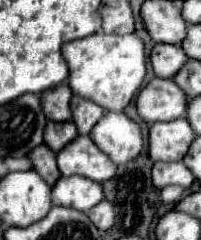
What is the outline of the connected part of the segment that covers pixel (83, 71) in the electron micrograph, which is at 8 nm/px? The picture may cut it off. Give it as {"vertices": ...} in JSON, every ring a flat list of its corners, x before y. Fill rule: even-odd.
{"vertices":[[94,33,86,39,74,39,62,45,62,57,68,63,68,83,72,93,96,101,102,109,124,111,132,97,140,91,146,75,144,43,134,35,106,35]]}

